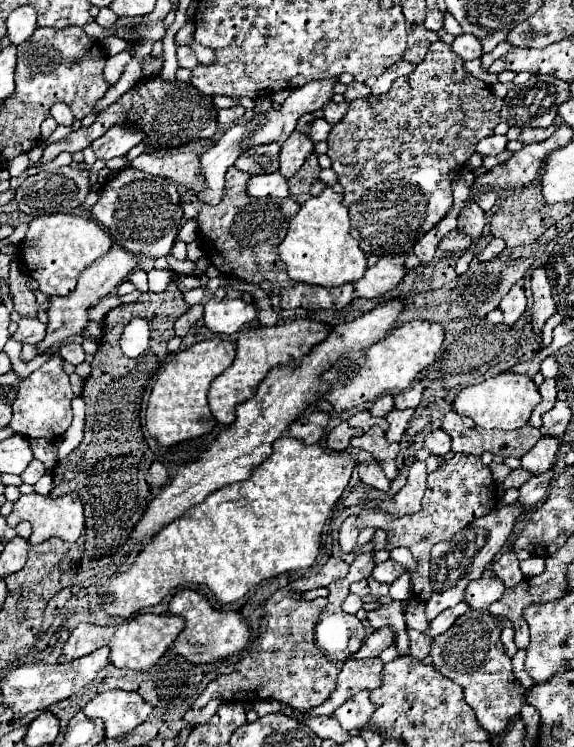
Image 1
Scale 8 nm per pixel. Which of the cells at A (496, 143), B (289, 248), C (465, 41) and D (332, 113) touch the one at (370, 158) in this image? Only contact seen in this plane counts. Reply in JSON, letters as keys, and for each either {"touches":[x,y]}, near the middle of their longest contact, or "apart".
{"A":{"touches":[481,139]},"B":{"touches":[350,227]},"C":{"touches":[456,54]},"D":{"touches":[343,116]}}

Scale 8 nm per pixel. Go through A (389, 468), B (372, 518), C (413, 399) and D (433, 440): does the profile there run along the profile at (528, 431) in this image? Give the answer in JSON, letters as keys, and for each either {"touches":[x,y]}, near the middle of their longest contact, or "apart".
{"A":"apart","B":{"touches":[468,454]},"C":"apart","D":{"touches":[449,437]}}

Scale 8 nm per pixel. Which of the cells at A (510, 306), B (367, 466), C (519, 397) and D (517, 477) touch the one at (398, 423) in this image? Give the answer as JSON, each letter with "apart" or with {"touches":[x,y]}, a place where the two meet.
{"A":"apart","B":"apart","C":"apart","D":"apart"}

